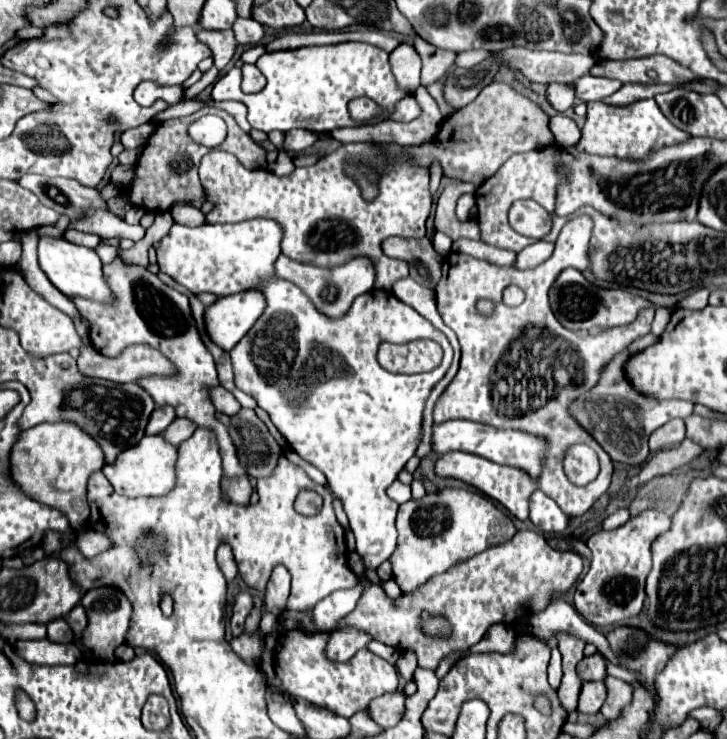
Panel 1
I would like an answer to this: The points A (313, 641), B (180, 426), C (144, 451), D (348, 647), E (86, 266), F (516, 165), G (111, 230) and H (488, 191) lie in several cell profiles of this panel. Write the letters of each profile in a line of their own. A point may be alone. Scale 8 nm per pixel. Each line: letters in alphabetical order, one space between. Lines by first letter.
A
B
C
D
E
F H
G

